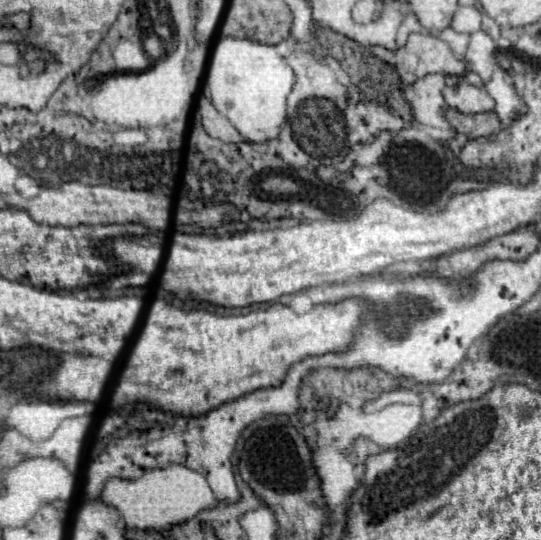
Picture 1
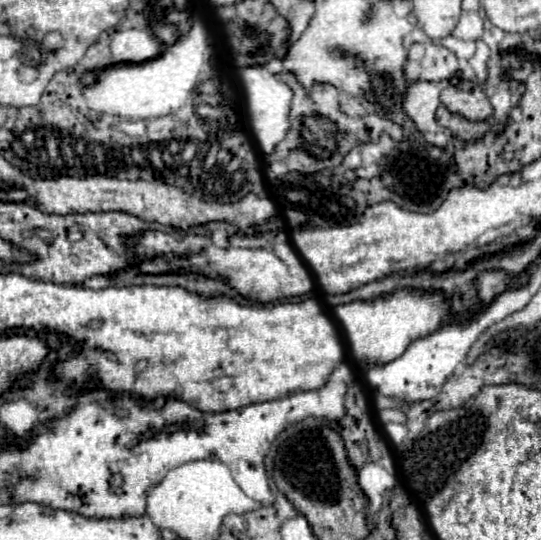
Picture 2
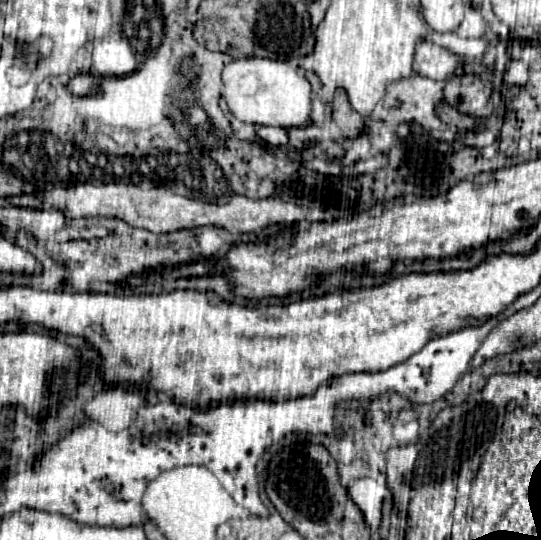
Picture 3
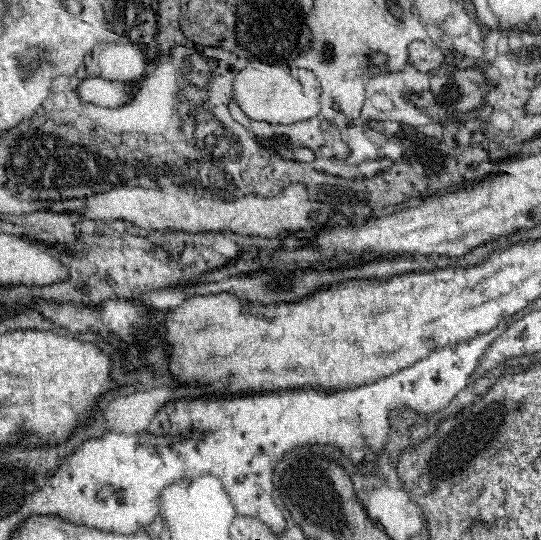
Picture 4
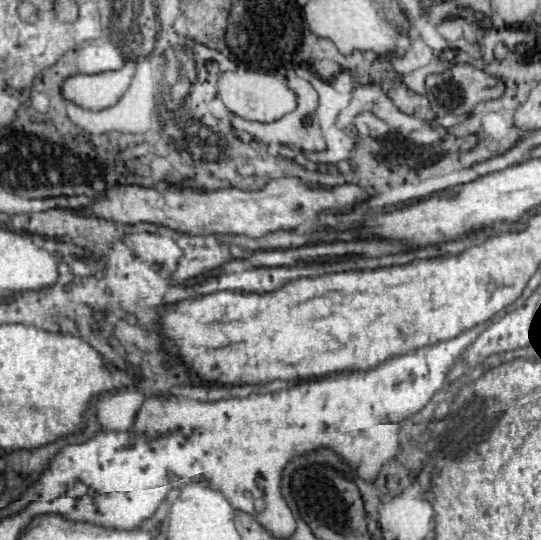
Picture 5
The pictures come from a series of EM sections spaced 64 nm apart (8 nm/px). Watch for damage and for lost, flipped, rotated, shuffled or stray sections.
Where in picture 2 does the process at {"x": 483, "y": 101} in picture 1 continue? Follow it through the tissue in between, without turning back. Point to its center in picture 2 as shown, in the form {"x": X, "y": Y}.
{"x": 468, "y": 99}

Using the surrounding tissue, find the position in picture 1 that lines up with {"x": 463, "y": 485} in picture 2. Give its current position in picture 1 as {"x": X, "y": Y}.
{"x": 469, "y": 477}

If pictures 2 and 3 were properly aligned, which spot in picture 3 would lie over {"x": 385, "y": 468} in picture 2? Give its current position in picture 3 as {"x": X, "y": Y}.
{"x": 368, "y": 476}

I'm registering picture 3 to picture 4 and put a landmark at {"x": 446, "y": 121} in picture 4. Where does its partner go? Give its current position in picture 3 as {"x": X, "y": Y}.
{"x": 455, "y": 124}

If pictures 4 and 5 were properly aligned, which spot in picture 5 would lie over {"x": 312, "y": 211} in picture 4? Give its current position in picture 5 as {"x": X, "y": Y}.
{"x": 292, "y": 210}

